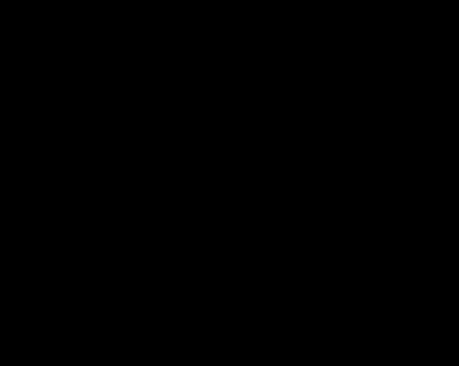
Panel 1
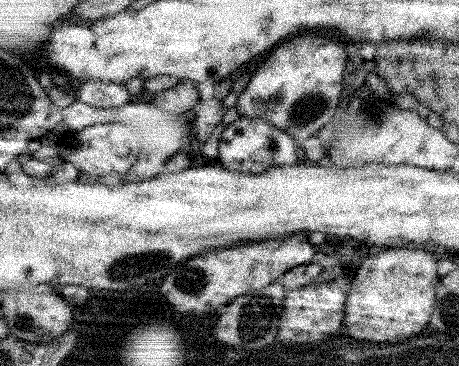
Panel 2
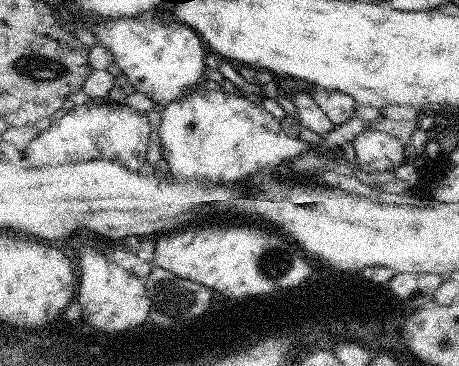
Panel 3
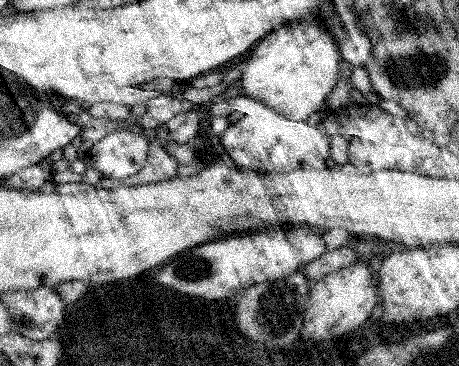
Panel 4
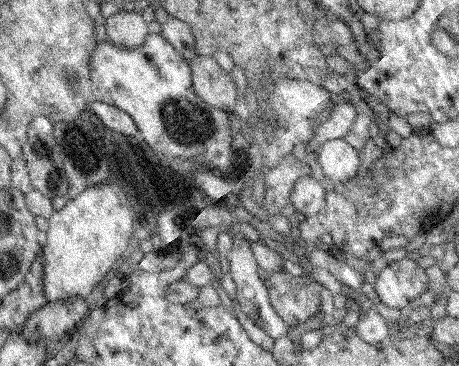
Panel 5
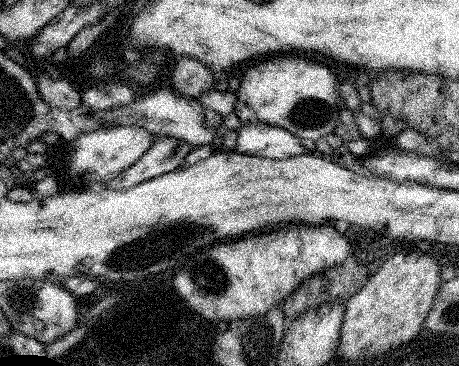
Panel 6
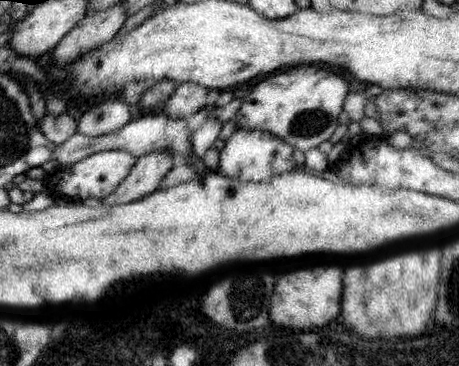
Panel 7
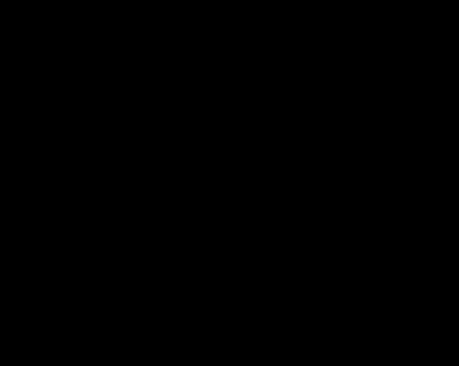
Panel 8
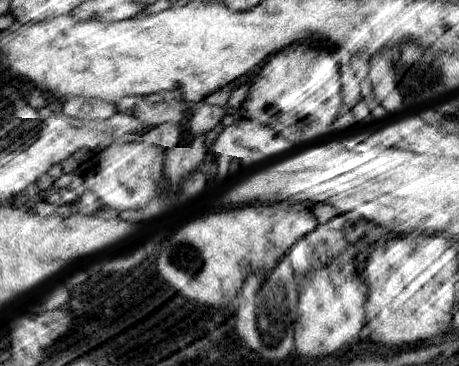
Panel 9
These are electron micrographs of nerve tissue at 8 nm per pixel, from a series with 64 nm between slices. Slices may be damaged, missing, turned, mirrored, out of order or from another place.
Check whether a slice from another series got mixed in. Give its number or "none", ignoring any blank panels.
5

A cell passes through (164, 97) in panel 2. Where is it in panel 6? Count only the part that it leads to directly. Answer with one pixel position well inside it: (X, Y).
(190, 76)

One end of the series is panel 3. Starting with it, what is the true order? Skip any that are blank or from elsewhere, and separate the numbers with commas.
3, 4, 9, 2, 7, 6

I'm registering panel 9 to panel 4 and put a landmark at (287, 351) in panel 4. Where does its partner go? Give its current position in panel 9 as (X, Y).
(284, 358)

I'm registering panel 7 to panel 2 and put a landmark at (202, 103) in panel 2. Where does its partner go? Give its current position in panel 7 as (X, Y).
(207, 109)

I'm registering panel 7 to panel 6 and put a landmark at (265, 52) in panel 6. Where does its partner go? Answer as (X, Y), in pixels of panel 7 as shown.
(276, 68)

